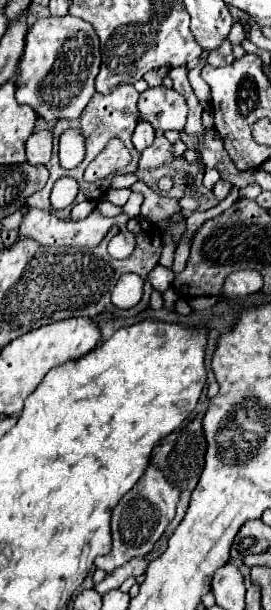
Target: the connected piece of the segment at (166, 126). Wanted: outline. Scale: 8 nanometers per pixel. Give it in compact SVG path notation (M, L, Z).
M164 86L148 88L138 98L138 120L150 122L154 130L184 132L187 114L184 96Z

